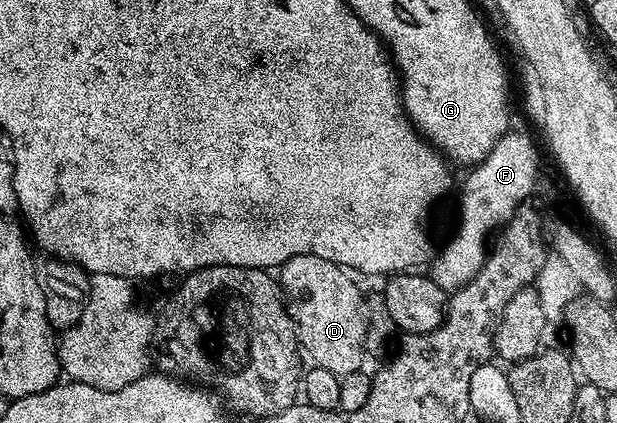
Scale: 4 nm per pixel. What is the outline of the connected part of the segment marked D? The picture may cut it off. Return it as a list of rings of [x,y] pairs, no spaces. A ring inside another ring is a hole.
[[[293,256],[281,265],[281,272],[280,287],[292,305],[301,351],[305,355],[307,352],[317,367],[340,378],[359,371],[364,364],[366,314],[364,300],[362,304],[362,296],[354,285],[355,277],[338,264],[315,256]]]

